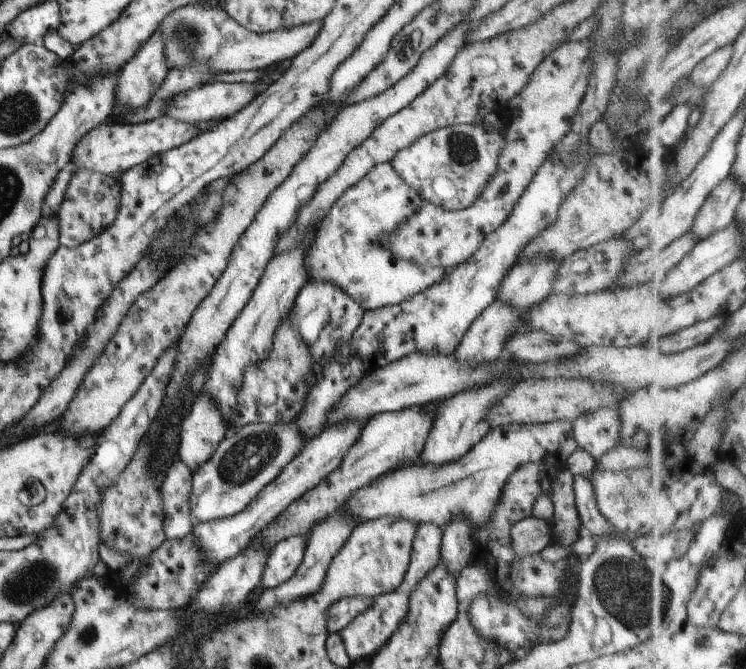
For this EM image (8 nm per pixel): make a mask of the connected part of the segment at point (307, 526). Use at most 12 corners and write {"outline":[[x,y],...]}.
{"outline":[[417,406],[376,414],[339,466],[250,542],[271,550],[417,458],[431,428]]}

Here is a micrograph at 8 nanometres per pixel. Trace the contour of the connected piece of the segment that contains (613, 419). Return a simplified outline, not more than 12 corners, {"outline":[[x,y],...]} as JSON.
{"outline":[[617,407],[572,422],[577,449],[596,462],[619,444]]}

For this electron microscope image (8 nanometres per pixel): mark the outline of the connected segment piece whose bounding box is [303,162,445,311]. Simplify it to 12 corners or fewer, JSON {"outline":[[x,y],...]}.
{"outline":[[387,163],[330,206],[305,274],[363,311],[444,278],[395,259],[386,238],[420,205]]}

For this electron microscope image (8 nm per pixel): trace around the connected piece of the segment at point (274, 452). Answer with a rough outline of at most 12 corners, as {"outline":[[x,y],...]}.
{"outline":[[295,420],[227,433],[192,474],[195,523],[241,512],[304,444]]}

